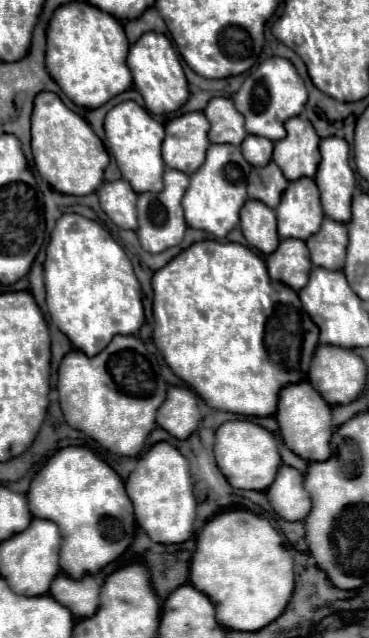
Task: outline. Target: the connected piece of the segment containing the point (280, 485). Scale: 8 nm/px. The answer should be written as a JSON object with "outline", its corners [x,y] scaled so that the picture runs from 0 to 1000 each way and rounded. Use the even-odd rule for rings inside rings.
{"outline":[[[759,730],[759,740],[737,755],[737,765],[721,768],[721,777],[743,803],[780,818],[824,815],[840,803],[840,777],[824,768],[824,743],[791,730]]]}

